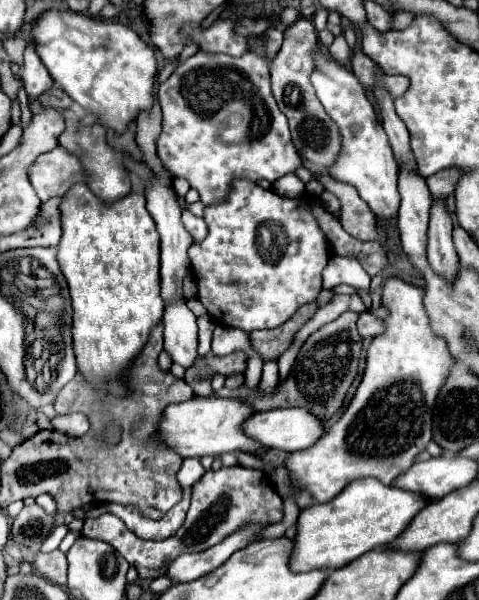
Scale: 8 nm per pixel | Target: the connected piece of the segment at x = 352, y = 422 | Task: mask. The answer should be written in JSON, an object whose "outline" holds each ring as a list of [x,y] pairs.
{"outline":[[[390,276],[384,280],[382,306],[388,310],[384,334],[376,336],[368,346],[366,370],[352,402],[316,446],[288,454],[286,468],[292,478],[318,502],[332,500],[358,478],[376,478],[386,486],[392,484],[432,440],[436,396],[448,380],[454,358],[448,342],[432,332],[424,296],[424,288],[400,278]]]}

